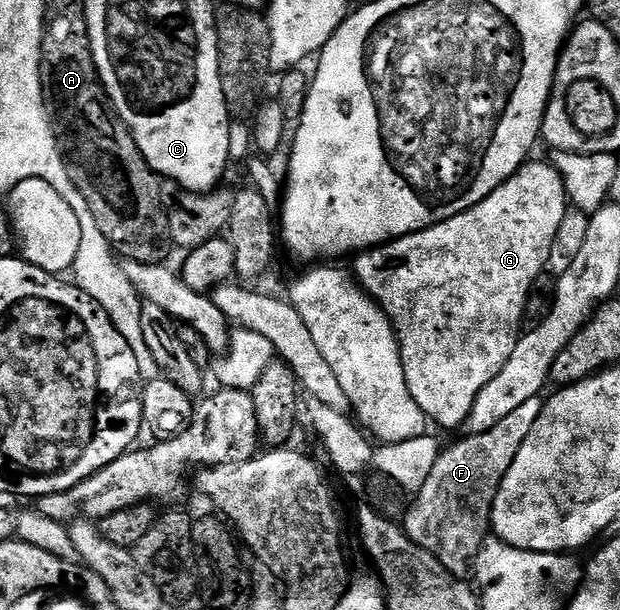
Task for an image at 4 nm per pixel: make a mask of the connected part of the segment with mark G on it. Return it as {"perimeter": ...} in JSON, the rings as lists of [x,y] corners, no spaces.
{"perimeter":[[[534,161],[524,163],[508,181],[497,187],[497,191],[493,191],[472,209],[453,215],[436,225],[430,225],[428,229],[410,233],[408,237],[398,237],[397,240],[389,241],[385,245],[374,246],[354,258],[353,276],[360,287],[383,308],[385,315],[391,321],[395,329],[395,338],[399,341],[399,354],[405,367],[405,383],[409,387],[409,395],[413,395],[413,403],[417,403],[417,407],[425,411],[427,420],[432,426],[440,425],[443,429],[455,429],[458,425],[459,428],[466,426],[467,416],[473,411],[477,395],[481,395],[485,383],[489,383],[489,379],[493,379],[493,375],[497,375],[497,371],[501,371],[501,367],[509,363],[509,355],[513,355],[513,347],[519,342],[528,296],[536,288],[535,280],[541,275],[544,276],[549,251],[553,251],[553,239],[557,236],[561,219],[565,219],[569,208],[567,188],[561,175],[555,170],[554,164],[547,162],[546,165],[543,161]]]}

